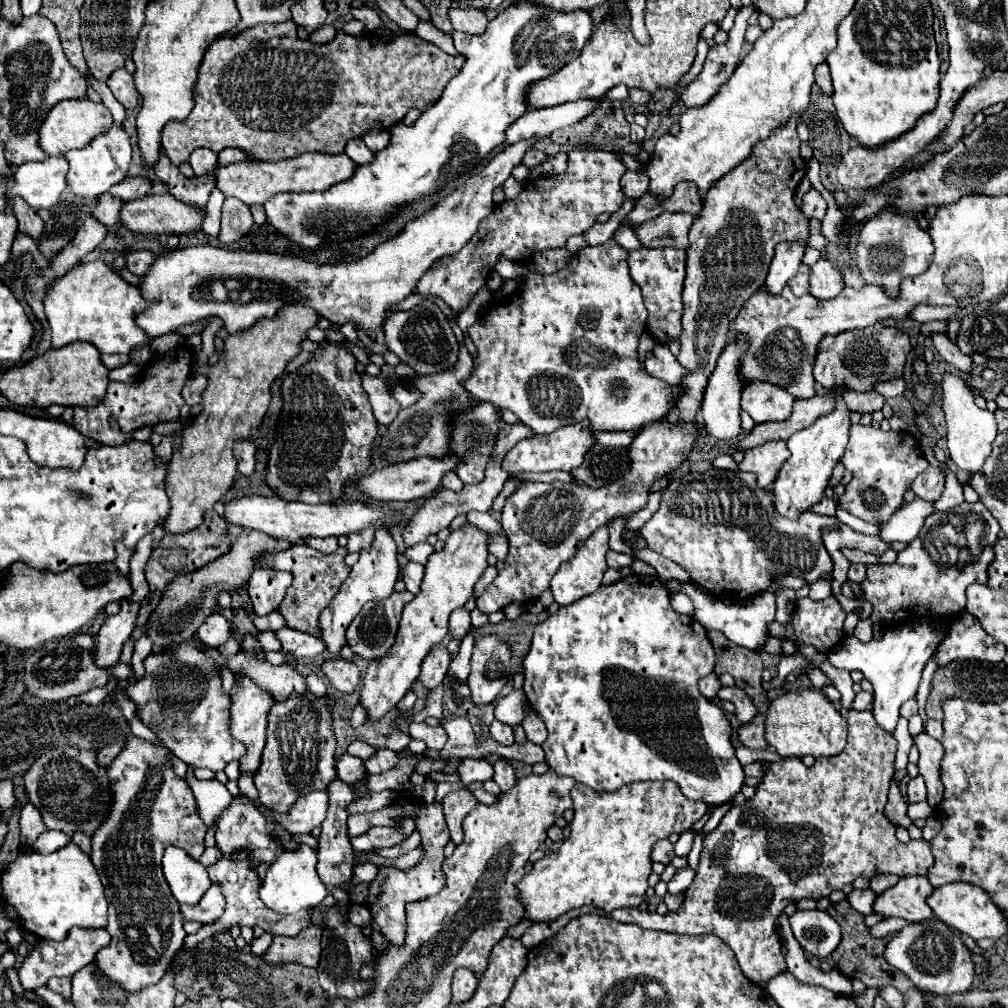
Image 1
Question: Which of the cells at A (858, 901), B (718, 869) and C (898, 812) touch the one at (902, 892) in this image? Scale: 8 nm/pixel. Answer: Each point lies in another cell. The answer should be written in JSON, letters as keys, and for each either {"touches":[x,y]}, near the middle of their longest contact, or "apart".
{"A":{"touches":[873,904]},"B":{"touches":[914,874]},"C":"apart"}

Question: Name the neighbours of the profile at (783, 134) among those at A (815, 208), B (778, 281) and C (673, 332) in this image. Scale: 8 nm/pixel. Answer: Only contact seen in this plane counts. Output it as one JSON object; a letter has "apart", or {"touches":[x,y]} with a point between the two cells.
{"A":{"touches":[803,213]},"B":{"touches":[773,256]},"C":{"touches":[681,294]}}

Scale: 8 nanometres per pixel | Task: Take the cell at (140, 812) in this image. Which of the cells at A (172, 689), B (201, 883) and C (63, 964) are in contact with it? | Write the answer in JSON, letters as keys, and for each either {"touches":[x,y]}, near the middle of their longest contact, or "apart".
{"A":{"touches":[166,746]},"B":{"touches":[162,870]},"C":{"touches":[104,946]}}

